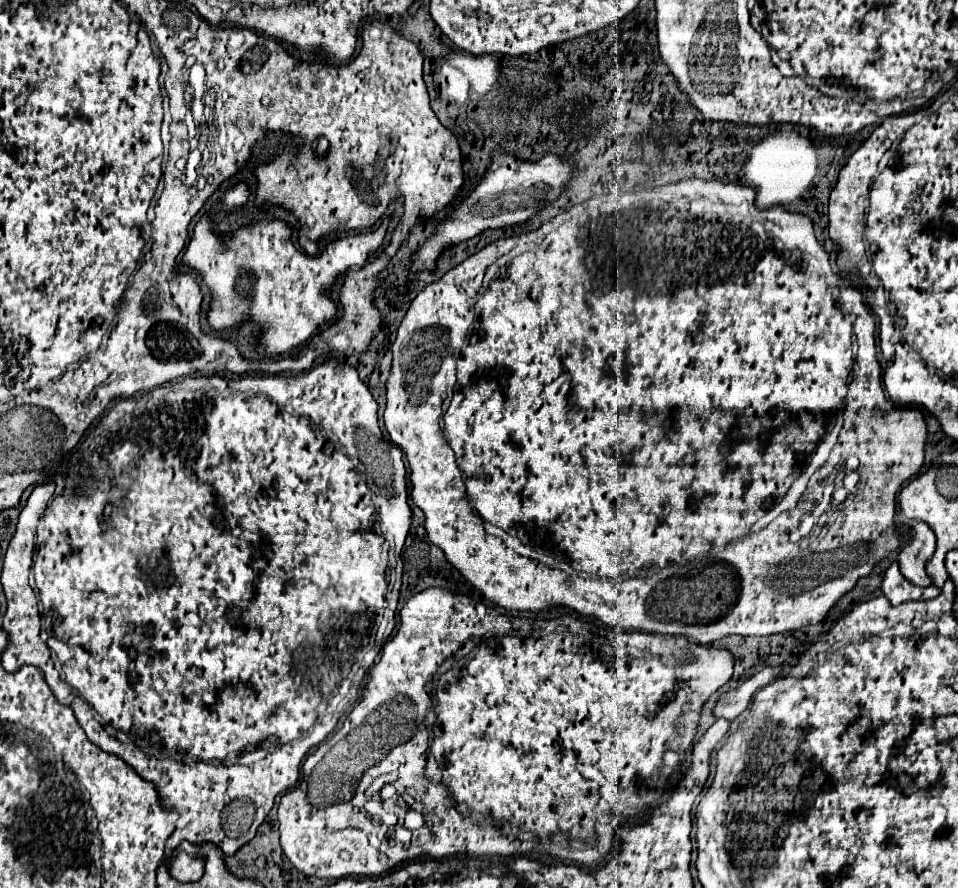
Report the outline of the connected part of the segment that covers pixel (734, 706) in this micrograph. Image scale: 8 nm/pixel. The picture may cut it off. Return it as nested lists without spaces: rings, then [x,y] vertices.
[[[765,667],[763,671],[759,671],[759,673],[753,675],[751,679],[743,681],[741,687],[723,693],[723,695],[715,701],[715,707],[713,707],[715,719],[733,721],[737,715],[741,715],[741,713],[747,709],[749,699],[753,697],[753,693],[755,693],[757,689],[765,687],[767,683],[771,683],[771,681],[775,679],[777,671],[779,671],[779,667]]]

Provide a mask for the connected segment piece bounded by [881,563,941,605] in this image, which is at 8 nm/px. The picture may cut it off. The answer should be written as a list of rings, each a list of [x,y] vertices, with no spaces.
[[[891,563],[891,567],[883,575],[881,583],[883,595],[889,599],[891,605],[901,605],[905,601],[919,601],[919,599],[933,599],[939,595],[939,587],[929,585],[929,587],[917,587],[911,581],[903,579],[899,565]]]

